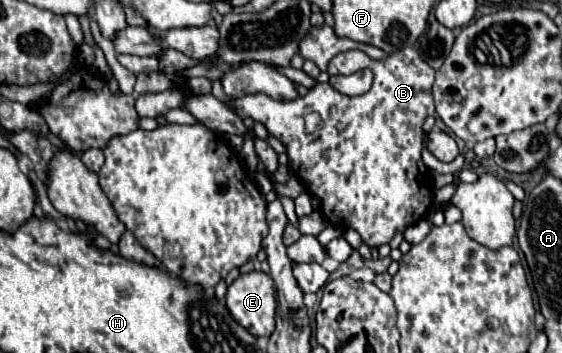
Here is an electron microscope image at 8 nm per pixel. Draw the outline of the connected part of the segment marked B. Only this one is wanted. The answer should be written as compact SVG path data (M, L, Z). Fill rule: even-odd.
M400 49L386 61L376 61L374 85L368 93L358 97L346 97L338 93L330 83L318 83L306 97L296 101L276 101L264 93L254 93L230 99L228 103L240 119L252 117L254 121L260 121L270 135L278 137L286 145L290 169L306 185L308 193L320 199L320 209L328 223L340 229L352 227L360 233L364 243L370 247L380 247L382 243L388 243L394 233L404 231L412 223L426 217L432 205L428 169L426 165L424 171L418 167L420 151L426 145L422 123L428 115L434 115L434 99L430 91L432 83L434 69L428 67L420 55L416 55L416 49ZM310 113L318 113L322 119L322 125L314 133L306 133L304 129L304 117Z

